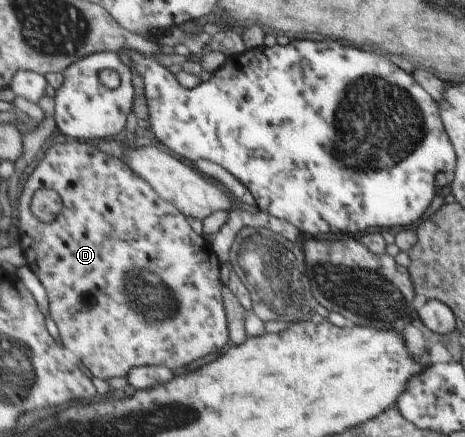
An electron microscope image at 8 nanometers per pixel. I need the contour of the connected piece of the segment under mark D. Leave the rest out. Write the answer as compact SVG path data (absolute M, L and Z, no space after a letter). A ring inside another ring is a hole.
M74 140L72 143L54 143L49 147L46 157L28 179L22 197L17 203L16 215L21 231L21 248L24 261L42 281L50 297L50 311L56 321L63 345L72 351L92 374L103 380L112 377L129 377L134 368L144 366L168 366L175 372L186 371L185 367L194 367L194 363L202 363L202 359L210 359L210 355L226 355L230 349L230 329L228 315L224 307L222 289L228 283L228 264L225 266L221 258L214 252L213 243L194 227L194 219L174 203L170 203L154 189L154 186L140 177L124 160L98 151L91 143ZM40 190L56 190L65 199L65 209L54 223L44 223L33 211L33 198Z

